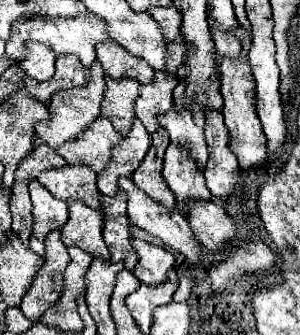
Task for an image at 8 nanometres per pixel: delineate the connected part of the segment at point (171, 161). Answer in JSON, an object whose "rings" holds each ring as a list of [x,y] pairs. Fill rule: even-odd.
{"rings":[[[170,144],[164,154],[164,180],[168,188],[176,194],[178,210],[184,214],[184,204],[188,198],[210,200],[210,190],[204,184],[204,168],[196,168],[196,160],[188,160],[184,148]]]}

